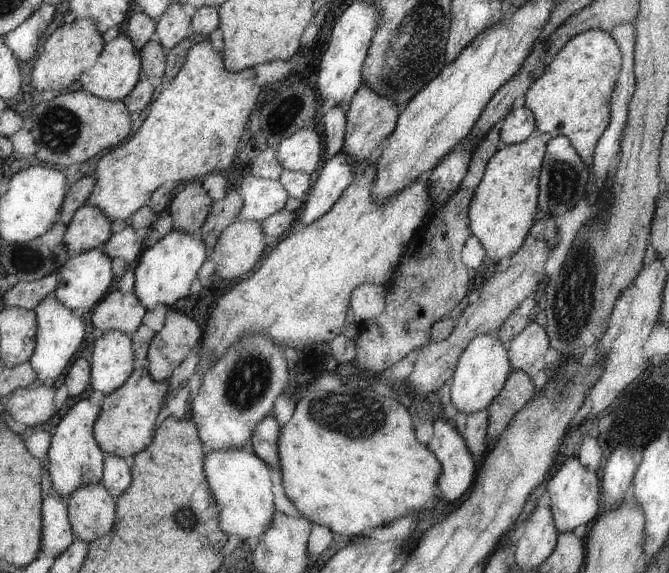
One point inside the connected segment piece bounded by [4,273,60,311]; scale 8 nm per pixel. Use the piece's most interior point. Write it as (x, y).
(27, 295)

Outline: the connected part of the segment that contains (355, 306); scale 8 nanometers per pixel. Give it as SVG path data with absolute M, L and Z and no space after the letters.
M367 283L356 288L351 301L353 321L361 325L381 316L385 312L387 290L385 285Z

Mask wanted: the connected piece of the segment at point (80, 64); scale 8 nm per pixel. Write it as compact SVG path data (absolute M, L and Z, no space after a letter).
M80 19L72 24L61 26L44 44L38 46L30 82L32 90L59 92L66 86L70 86L74 80L78 81L78 76L95 67L96 60L99 60L103 53L102 46L104 46L104 40L94 20Z

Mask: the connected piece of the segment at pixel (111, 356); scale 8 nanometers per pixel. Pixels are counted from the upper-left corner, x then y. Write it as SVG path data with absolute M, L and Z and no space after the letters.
M109 331L93 342L94 352L90 358L90 386L94 391L99 390L106 396L127 383L128 376L132 376L132 372L134 372L134 368L132 368L132 360L134 360L134 354L132 354L133 339L130 334Z

